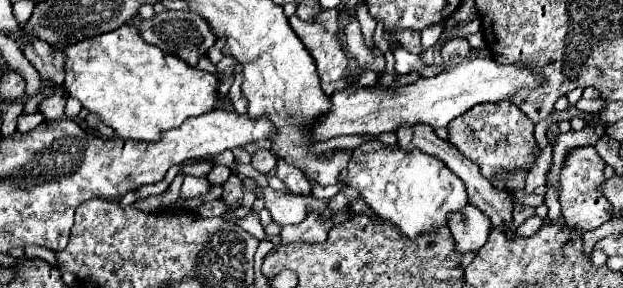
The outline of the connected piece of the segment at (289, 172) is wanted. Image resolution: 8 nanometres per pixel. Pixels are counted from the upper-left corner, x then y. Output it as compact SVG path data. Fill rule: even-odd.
M277 157L277 177L287 185L287 189L291 193L303 193L303 195L311 193L311 185L309 185L305 173L295 165L289 165L281 157Z

